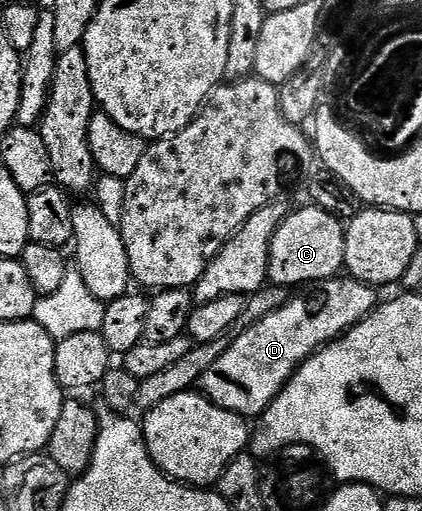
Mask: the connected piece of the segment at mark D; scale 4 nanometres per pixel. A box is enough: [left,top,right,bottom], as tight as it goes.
[200,278,378,418]

